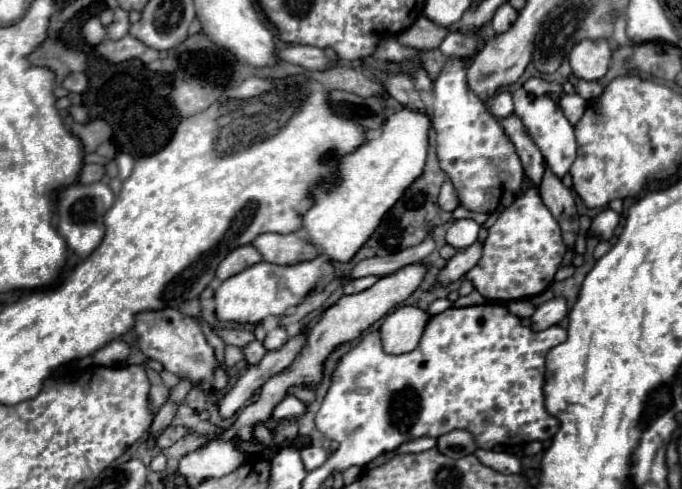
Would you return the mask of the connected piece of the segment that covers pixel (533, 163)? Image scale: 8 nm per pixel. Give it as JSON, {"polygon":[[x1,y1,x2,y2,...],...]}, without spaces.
{"polygon":[[508,116,506,120,500,120,500,124,504,132,510,136,510,140,514,142,516,152,526,168,526,176,532,180,534,186,540,186,544,172,546,172,546,164,538,146,532,142,532,138,528,136,528,132,524,130,522,122,516,116]]}

